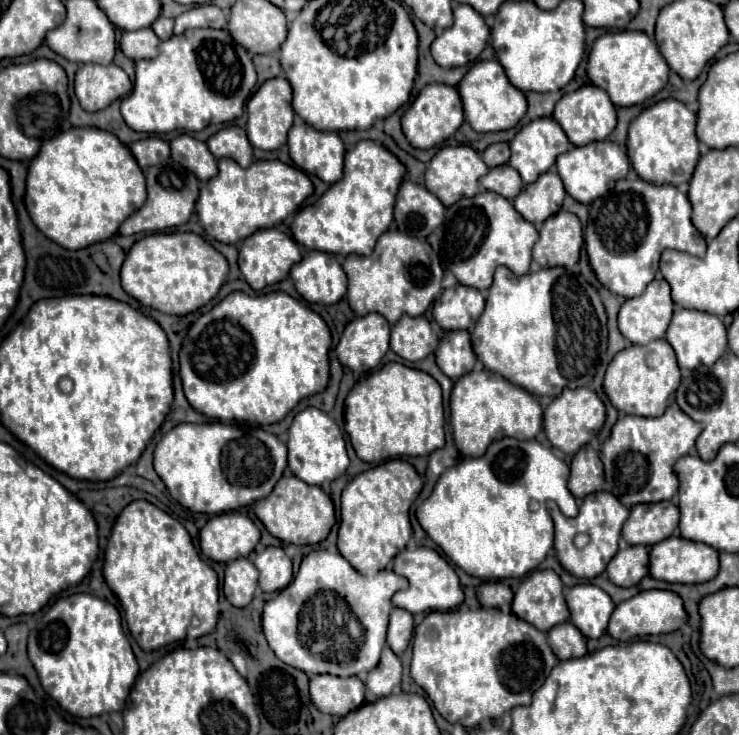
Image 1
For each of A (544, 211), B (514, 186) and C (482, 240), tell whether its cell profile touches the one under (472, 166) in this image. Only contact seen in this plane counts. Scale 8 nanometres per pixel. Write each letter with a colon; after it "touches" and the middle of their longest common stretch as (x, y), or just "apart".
A: apart
B: touches (481, 177)
C: touches (464, 197)

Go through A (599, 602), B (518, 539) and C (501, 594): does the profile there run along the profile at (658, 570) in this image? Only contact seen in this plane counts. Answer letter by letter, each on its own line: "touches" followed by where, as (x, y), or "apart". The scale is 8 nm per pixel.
A: apart
B: apart
C: apart

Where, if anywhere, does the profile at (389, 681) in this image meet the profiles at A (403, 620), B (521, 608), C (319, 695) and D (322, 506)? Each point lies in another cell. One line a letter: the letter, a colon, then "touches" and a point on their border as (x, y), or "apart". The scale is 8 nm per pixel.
A: touches (391, 650)
B: apart
C: touches (365, 689)
D: apart

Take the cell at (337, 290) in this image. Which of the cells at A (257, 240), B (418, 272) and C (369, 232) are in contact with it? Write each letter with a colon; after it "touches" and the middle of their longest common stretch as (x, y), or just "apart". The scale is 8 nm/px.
A: touches (295, 263)
B: touches (344, 276)
C: touches (323, 251)

